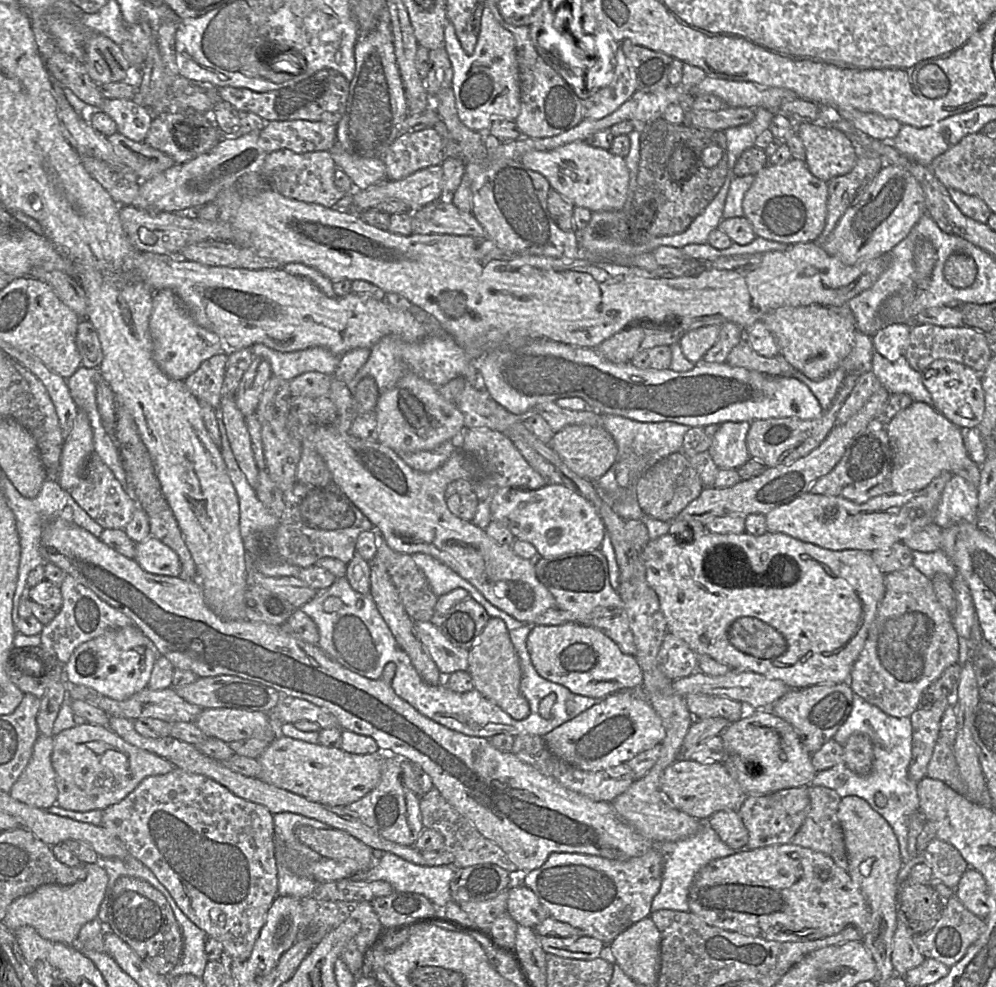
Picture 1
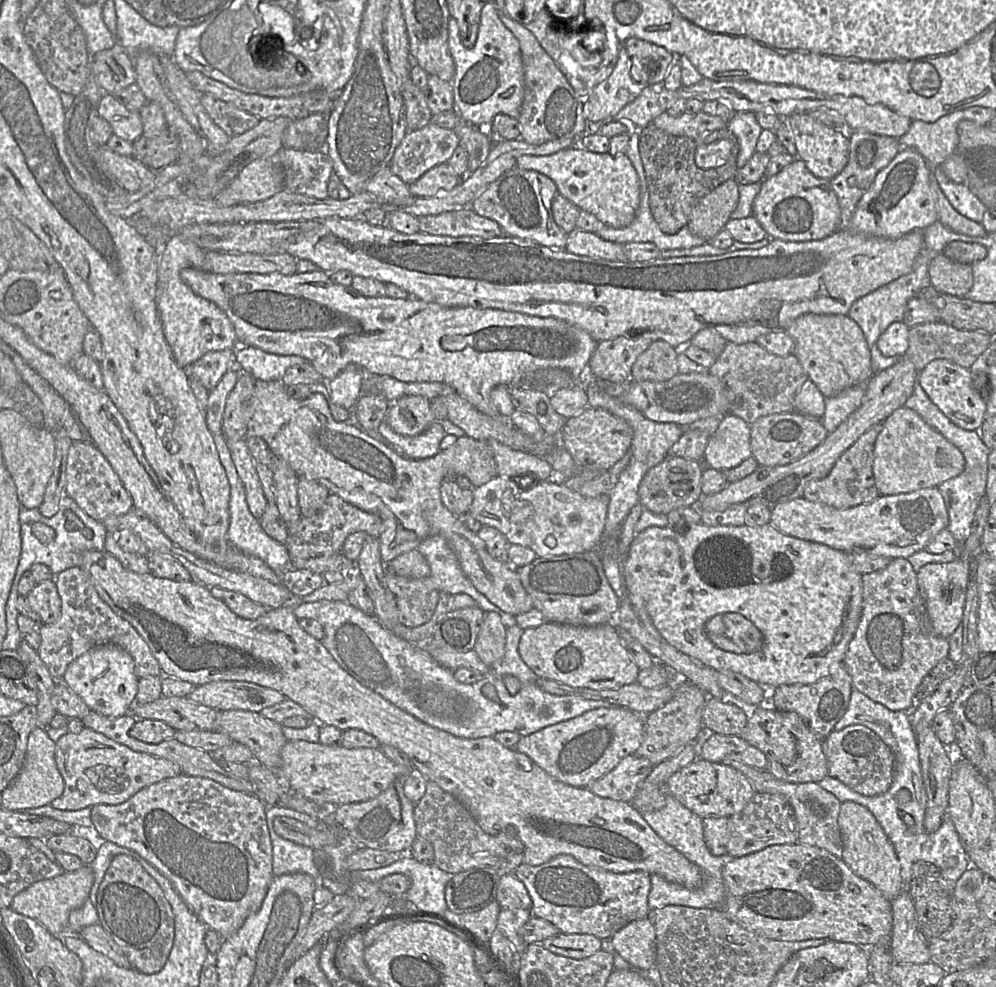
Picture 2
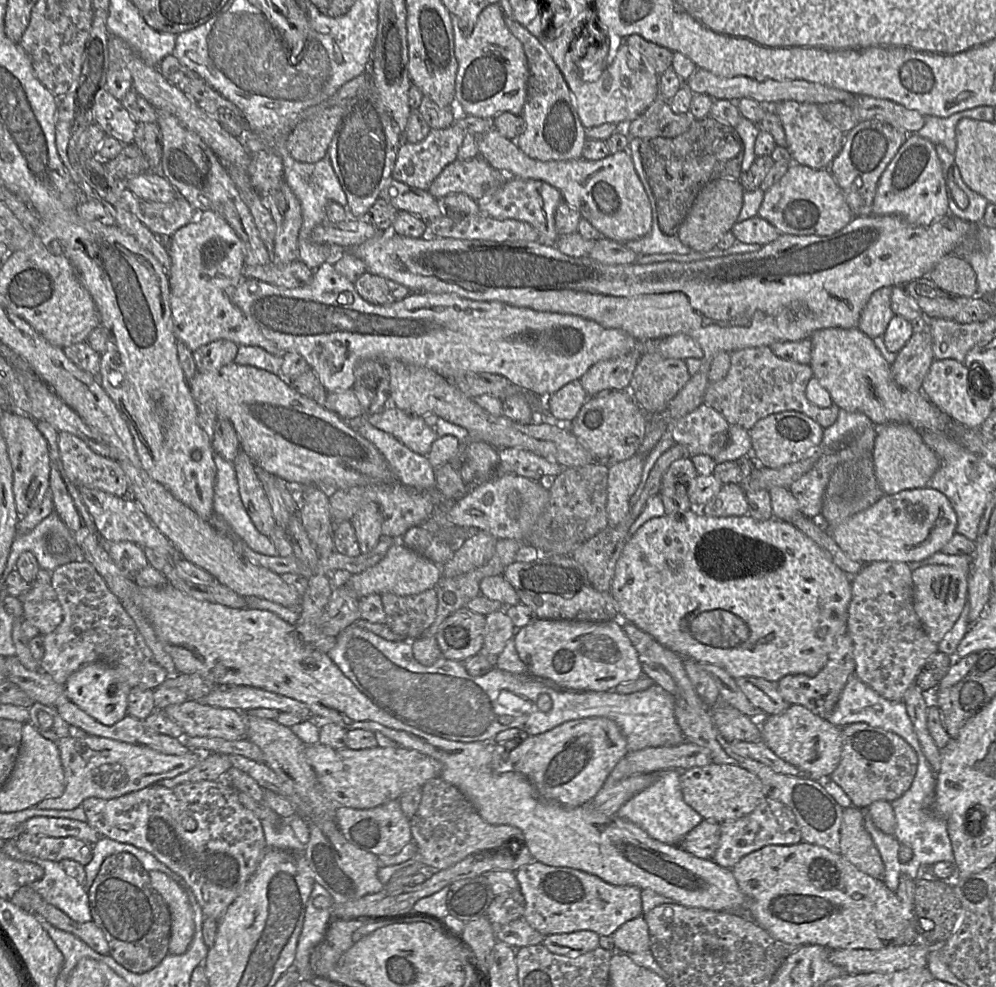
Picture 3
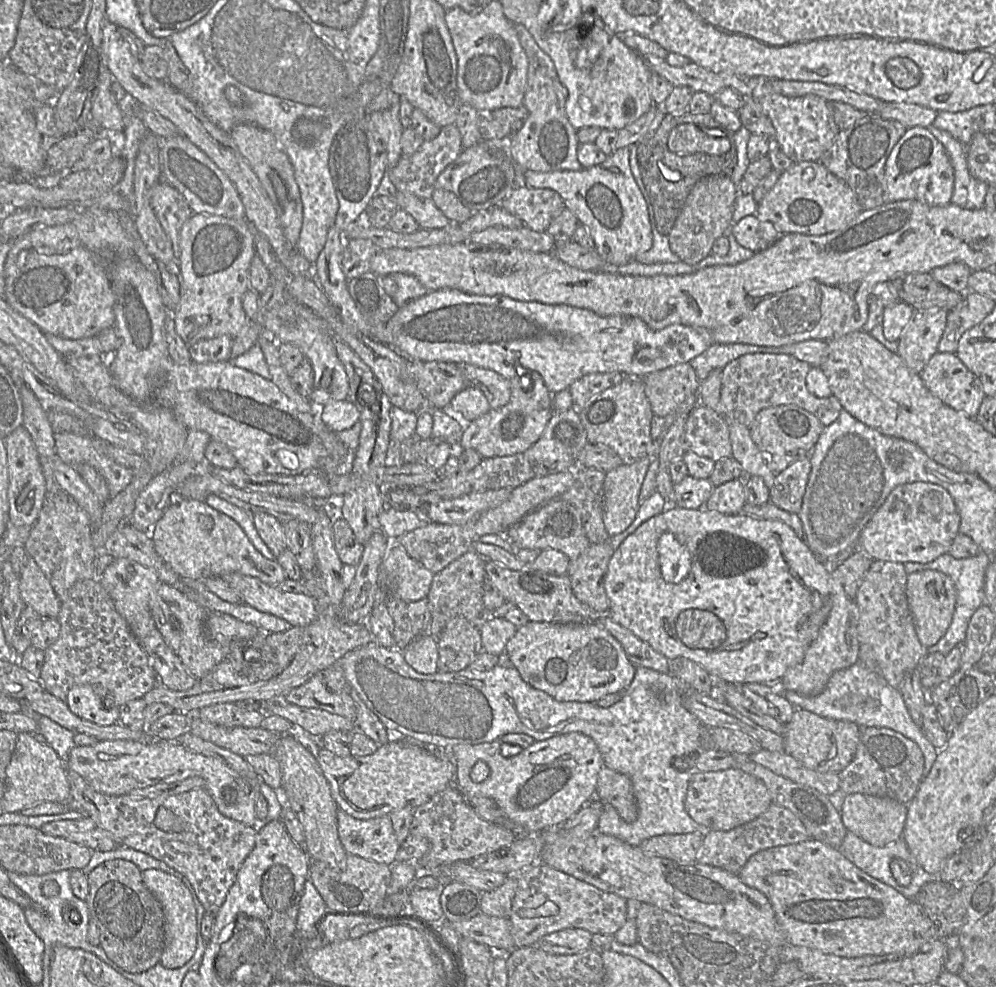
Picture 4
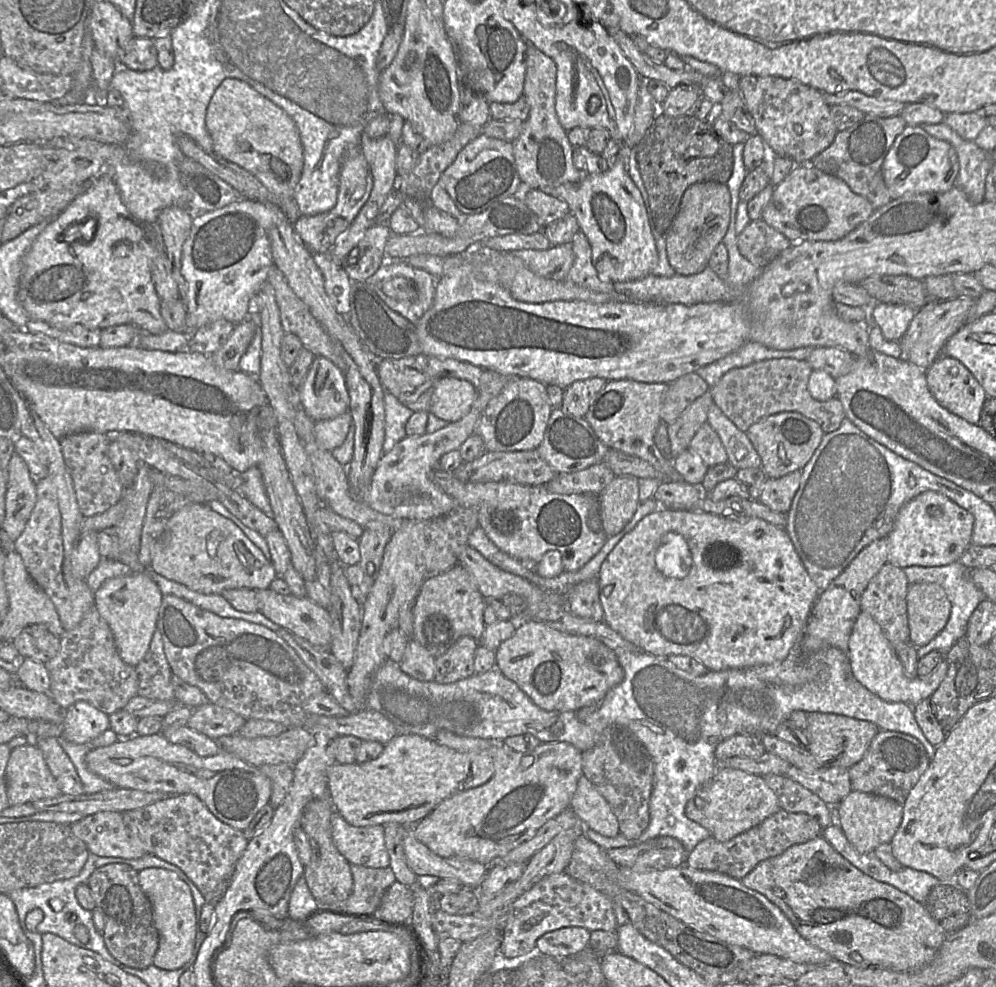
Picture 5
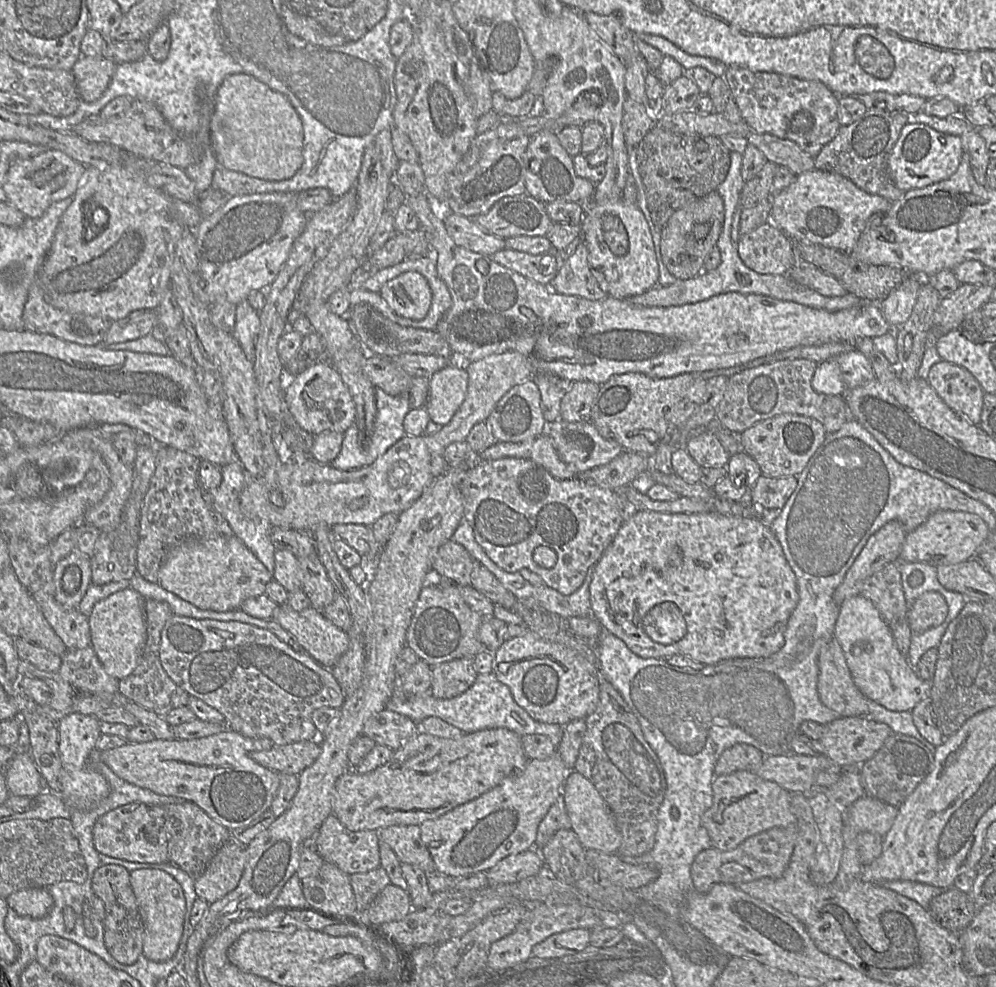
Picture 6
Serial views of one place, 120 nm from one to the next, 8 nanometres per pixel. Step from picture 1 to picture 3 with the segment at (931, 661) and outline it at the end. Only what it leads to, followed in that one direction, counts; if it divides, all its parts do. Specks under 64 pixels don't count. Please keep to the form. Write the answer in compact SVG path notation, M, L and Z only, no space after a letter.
M904 562L868 563L851 577L851 585L847 633L853 644L854 675L883 698L902 701L926 662L938 652L938 644L929 639L914 610L912 571Z

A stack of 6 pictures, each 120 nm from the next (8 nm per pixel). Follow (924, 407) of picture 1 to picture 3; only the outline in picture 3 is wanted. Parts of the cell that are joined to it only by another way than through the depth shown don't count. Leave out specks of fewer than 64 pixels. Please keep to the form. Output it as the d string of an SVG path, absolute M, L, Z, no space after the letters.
M890 422L877 429L872 452L874 470L883 494L894 494L904 489L926 487L939 467L939 459L927 446L921 432L908 424Z

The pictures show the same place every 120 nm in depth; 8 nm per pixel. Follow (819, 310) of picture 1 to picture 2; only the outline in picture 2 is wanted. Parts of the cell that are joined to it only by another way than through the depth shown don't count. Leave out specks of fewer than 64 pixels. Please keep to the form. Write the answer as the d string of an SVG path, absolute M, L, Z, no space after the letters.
M803 314L785 331L794 341L793 355L825 397L833 397L852 386L867 383L875 374L865 336L858 324L848 315Z

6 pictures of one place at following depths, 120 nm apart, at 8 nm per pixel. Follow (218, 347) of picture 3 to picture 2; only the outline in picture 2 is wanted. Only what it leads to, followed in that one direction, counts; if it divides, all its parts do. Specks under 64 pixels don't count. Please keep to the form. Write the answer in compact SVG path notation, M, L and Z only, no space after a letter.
M224 349L206 353L187 368L188 382L189 376L193 376L208 391L211 391L225 373L233 366L236 366L235 353L236 349Z

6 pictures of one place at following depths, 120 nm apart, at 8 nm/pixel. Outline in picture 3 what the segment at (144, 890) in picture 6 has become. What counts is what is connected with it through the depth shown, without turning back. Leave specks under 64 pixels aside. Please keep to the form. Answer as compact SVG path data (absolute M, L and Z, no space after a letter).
M150 871L152 886L159 892L168 905L171 915L171 934L168 951L173 955L181 955L189 948L195 924L193 910L187 894L169 876L160 871Z

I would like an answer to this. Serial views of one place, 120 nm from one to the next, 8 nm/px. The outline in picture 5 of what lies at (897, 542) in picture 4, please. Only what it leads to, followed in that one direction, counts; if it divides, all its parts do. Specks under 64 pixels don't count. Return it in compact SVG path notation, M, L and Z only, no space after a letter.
M928 490L908 501L888 533L887 561L900 568L943 566L960 559L971 544L974 517L945 495Z

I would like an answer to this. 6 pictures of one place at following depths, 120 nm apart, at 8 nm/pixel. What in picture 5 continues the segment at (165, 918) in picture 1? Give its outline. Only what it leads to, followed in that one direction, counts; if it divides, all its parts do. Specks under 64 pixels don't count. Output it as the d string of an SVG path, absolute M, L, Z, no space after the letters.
M107 864L93 871L88 886L95 907L104 914L102 935L109 953L131 968L145 969L150 966L159 946L159 935L153 922L151 902L139 884L138 872L127 864Z

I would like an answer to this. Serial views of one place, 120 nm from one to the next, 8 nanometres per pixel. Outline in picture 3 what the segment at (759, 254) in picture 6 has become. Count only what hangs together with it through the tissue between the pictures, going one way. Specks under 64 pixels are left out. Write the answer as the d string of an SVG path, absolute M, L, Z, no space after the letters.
M758 215L737 221L730 232L742 243L753 243L761 246L776 240L781 235L773 225Z

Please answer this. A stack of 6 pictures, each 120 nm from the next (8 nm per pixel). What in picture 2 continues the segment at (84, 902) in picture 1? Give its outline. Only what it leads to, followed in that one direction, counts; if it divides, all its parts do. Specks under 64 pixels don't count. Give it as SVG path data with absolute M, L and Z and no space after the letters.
M90 865L73 872L63 872L54 878L42 880L19 892L12 900L11 909L41 923L54 936L64 936L68 931L70 913L81 907L89 898L94 882Z

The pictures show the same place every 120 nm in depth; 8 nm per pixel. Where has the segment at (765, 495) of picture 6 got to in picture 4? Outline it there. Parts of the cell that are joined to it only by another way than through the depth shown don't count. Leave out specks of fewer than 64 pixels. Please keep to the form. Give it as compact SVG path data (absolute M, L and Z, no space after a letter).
M809 456L793 463L781 472L775 472L774 485L769 491L769 501L785 511L798 514L810 472Z

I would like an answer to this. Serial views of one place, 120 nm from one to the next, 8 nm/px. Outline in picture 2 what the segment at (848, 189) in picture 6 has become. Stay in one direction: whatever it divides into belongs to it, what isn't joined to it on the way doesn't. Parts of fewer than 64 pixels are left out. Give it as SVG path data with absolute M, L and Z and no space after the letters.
M794 158L780 172L761 181L752 214L767 232L767 237L784 241L820 240L841 226L840 205L830 180L814 176L799 158Z

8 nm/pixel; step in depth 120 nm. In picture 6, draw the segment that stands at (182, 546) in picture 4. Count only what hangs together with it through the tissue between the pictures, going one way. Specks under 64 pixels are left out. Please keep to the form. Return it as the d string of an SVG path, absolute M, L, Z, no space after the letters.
M236 536L187 539L166 554L159 569L159 584L202 610L238 610L244 600L264 594L273 575Z

